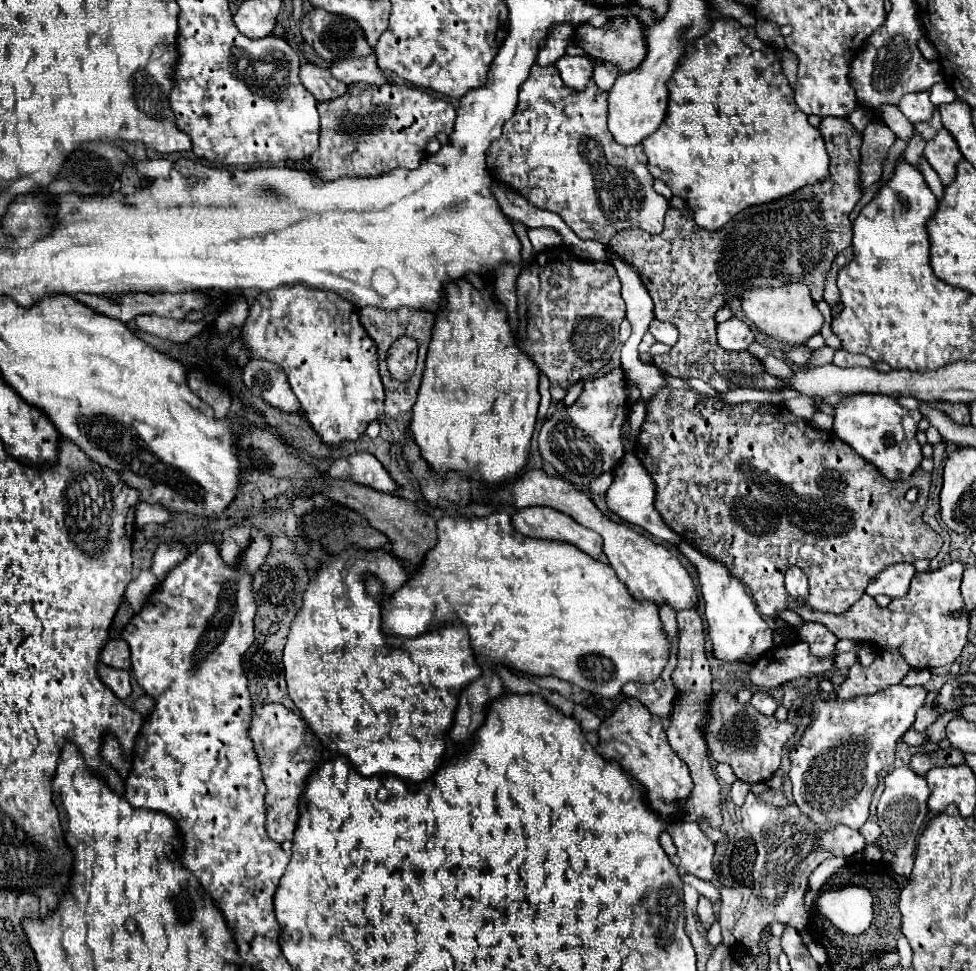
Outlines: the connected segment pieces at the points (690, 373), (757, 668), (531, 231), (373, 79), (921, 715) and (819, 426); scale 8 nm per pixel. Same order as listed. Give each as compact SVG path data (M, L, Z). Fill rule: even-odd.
M826 116L820 122L820 134L826 142L826 150L830 156L830 176L824 182L818 182L814 186L806 186L794 194L782 196L774 202L750 206L742 212L738 212L722 230L702 230L692 216L692 210L686 206L684 210L670 208L664 218L664 230L658 236L646 234L644 230L630 228L620 230L608 244L614 254L624 258L626 262L634 264L642 276L644 286L650 292L650 298L654 300L654 316L662 322L670 322L678 328L680 338L672 346L672 350L666 356L656 356L652 362L662 372L676 376L676 378L700 378L706 384L710 384L718 392L732 390L732 384L726 380L726 374L732 370L738 372L764 372L762 364L750 356L748 352L728 352L722 350L716 342L716 322L714 314L732 298L740 296L744 288L752 286L784 286L792 282L802 282L810 288L812 300L820 302L824 294L824 282L826 274L834 262L834 258L846 250L852 244L852 222L850 212L856 206L856 202L862 196L862 190L858 186L860 178L860 146L862 146L862 134L846 120L846 118L834 118Z
M804 642L772 648L766 656L762 656L750 672L750 678L760 688L774 688L786 684L788 680L796 680L802 676L818 676L834 670L834 656L818 658L810 654Z
M528 228L528 238L534 246L534 252L562 246L562 236L554 232L554 228Z
M374 54L366 58L350 58L350 60L338 60L330 66L330 74L338 78L344 84L370 84L370 86L382 86L386 84L384 72L378 68Z
M928 692L928 700L926 700L926 704L924 704L924 708L918 712L918 716L916 716L916 722L914 722L914 730L918 730L918 732L924 732L940 714L938 712L934 712L932 710L932 702L934 702L934 698L936 698L936 692Z
M818 410L818 412L814 412L810 426L814 426L816 430L832 430L832 416L826 414L824 410Z

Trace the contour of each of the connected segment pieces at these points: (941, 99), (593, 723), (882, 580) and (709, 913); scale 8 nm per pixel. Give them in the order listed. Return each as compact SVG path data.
M940 82L940 84L932 86L932 90L930 90L930 100L932 100L934 106L940 106L940 104L954 102L954 100L956 100L956 94L954 94L954 90L952 90L946 82Z
M580 704L576 706L576 710L574 710L572 716L580 722L580 726L582 726L584 732L596 732L600 728L600 722L602 722L596 714L592 714L586 706L580 706Z
M906 562L886 566L882 574L872 578L870 592L872 592L872 596L884 594L888 598L902 598L908 592L908 586L910 586L910 580L914 574L916 574L914 566L906 564Z
M700 896L700 904L698 904L698 918L704 926L704 930L708 930L714 922L716 922L716 914L714 914L714 908L712 908L712 902L706 900L704 896Z

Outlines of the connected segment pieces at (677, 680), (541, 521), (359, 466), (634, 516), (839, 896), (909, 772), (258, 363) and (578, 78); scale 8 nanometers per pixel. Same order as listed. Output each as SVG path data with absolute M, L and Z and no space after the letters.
M696 608L690 610L680 610L678 612L678 630L680 630L680 644L678 644L678 664L672 680L678 690L682 690L682 698L678 698L678 704L674 708L674 714L670 718L670 728L668 728L668 740L678 758L688 766L694 790L690 798L680 802L680 812L686 822L700 822L704 820L710 828L720 828L722 824L722 798L720 798L720 784L714 776L714 770L708 760L708 748L704 742L704 722L706 722L706 704L710 700L710 666L708 658L704 654L704 630L702 630L702 618L698 616Z
M522 508L512 516L512 526L516 532L542 538L542 540L560 540L572 546L578 546L592 558L602 556L602 538L600 534L580 526L570 516L554 510L554 508Z
M356 452L348 458L336 460L332 464L332 468L328 470L328 474L332 478L342 478L342 480L350 480L356 484L364 484L364 486L370 486L370 488L374 488L378 492L386 492L386 494L390 494L390 492L396 494L400 488L392 480L388 470L370 452Z
M634 452L626 454L622 458L622 462L612 470L614 474L614 482L612 486L608 488L606 492L606 504L612 512L616 512L622 520L630 522L630 524L636 524L640 528L644 528L646 532L650 532L654 538L662 540L662 542L670 542L670 544L678 544L680 542L680 536L674 534L674 530L670 530L666 526L666 522L662 522L658 510L654 508L654 480L650 478L650 474L646 472L646 468L640 464L638 458L634 458Z
M860 886L832 888L828 890L828 894L808 890L806 908L820 912L836 928L854 936L862 934L874 918L872 896L866 888Z
M902 766L902 768L896 768L896 770L888 772L884 776L884 786L886 786L884 794L878 802L878 824L884 832L884 836L888 838L890 850L894 852L891 860L891 870L908 878L914 865L916 838L918 838L918 834L922 830L922 824L926 820L926 814L928 814L930 788L928 788L926 780L918 774L914 774L914 770L910 766Z
M250 360L244 366L244 384L254 394L268 404L284 412L300 412L298 398L290 390L286 374L280 366L266 360Z
M568 54L558 58L558 62L554 66L558 68L566 86L570 86L574 90L584 90L586 84L590 82L592 70L594 70L594 64L586 56L568 56Z

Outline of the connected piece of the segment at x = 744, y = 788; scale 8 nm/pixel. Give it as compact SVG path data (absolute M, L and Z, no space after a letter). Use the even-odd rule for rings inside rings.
M736 780L734 784L732 784L732 788L730 788L730 796L732 796L732 802L740 808L742 804L744 804L744 800L746 800L746 794L750 792L750 786L746 784L746 782L740 782L740 780Z

